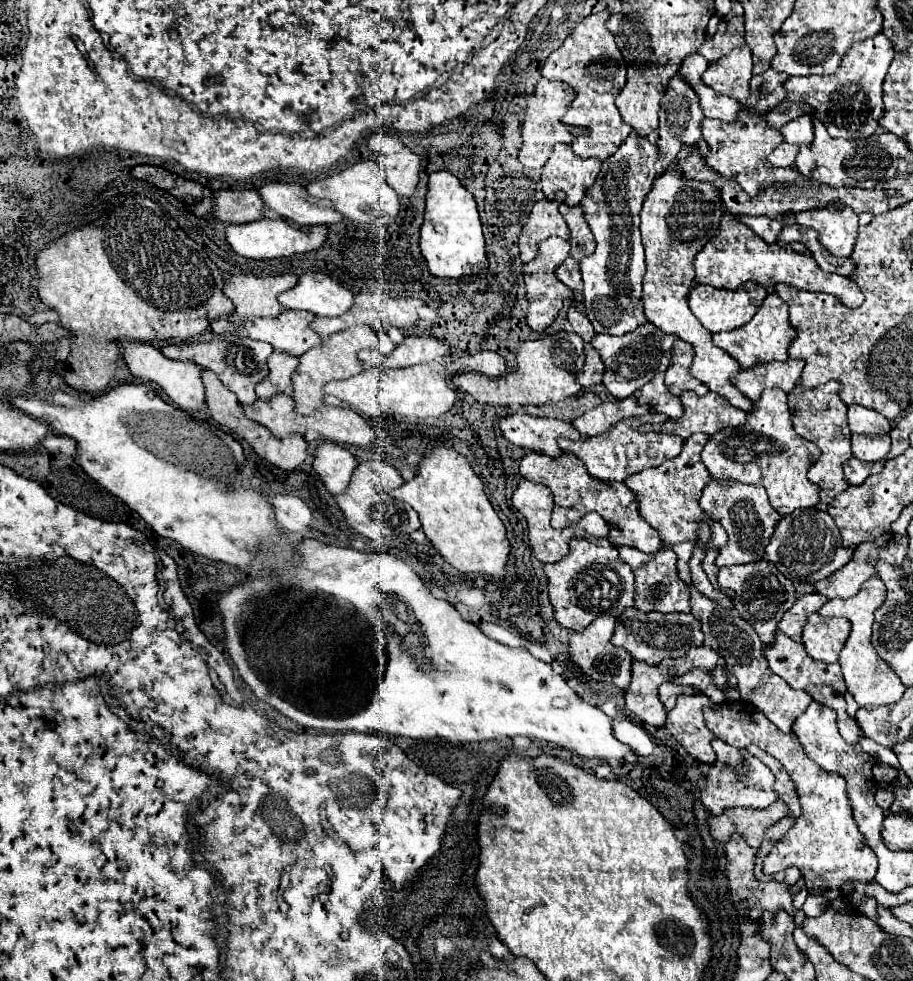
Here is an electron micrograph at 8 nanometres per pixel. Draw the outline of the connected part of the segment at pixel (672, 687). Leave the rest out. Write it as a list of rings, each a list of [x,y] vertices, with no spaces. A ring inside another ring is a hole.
[[[665,683],[665,685],[659,685],[659,699],[661,703],[665,705],[667,711],[671,711],[675,707],[675,701],[679,695],[683,693],[693,693],[693,687],[683,687],[683,685],[675,685],[675,683]]]

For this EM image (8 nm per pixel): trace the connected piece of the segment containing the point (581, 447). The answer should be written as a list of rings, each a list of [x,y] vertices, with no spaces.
[[[621,420],[617,425],[613,425],[613,429],[609,429],[609,433],[601,433],[597,437],[587,437],[583,441],[571,441],[571,439],[561,439],[557,441],[561,445],[563,451],[573,453],[575,457],[579,457],[583,461],[583,465],[587,467],[587,473],[601,479],[601,481],[625,481],[625,477],[641,471],[641,469],[649,469],[649,467],[657,467],[667,459],[675,459],[681,453],[684,440],[680,437],[667,435],[662,433],[639,433],[635,423],[628,423],[627,420]]]

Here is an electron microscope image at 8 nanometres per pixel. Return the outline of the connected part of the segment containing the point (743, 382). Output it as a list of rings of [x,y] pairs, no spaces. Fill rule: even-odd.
[[[795,359],[753,365],[753,369],[741,369],[737,377],[733,377],[733,385],[751,401],[757,401],[763,389],[779,387],[785,393],[789,393],[797,385],[803,367],[805,361],[795,361]]]

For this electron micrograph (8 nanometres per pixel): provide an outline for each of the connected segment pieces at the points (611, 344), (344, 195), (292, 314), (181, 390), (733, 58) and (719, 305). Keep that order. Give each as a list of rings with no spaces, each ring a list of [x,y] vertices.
[[[647,323],[645,327],[639,327],[633,333],[621,335],[621,337],[595,335],[593,349],[601,355],[601,361],[605,363],[605,373],[603,373],[601,383],[615,399],[633,395],[637,389],[641,389],[645,383],[649,383],[657,373],[663,373],[669,367],[671,347],[675,341],[677,341],[677,337],[661,333],[651,323]]]
[[[361,161],[361,163],[355,163],[355,165],[339,171],[333,177],[315,179],[315,181],[305,185],[305,191],[311,197],[329,199],[333,203],[333,209],[337,209],[343,217],[347,217],[355,223],[389,225],[399,215],[399,197],[387,185],[385,173],[381,171],[381,165],[377,165],[377,161]]]
[[[281,311],[279,317],[253,317],[245,321],[245,331],[251,339],[269,341],[273,349],[281,349],[301,357],[307,349],[321,345],[319,335],[309,327],[315,319],[309,311]]]
[[[123,341],[121,343],[121,355],[123,361],[127,363],[129,371],[135,377],[141,379],[149,379],[153,383],[157,383],[167,397],[179,405],[185,411],[199,411],[205,407],[205,391],[203,391],[203,383],[201,383],[201,367],[193,361],[173,361],[173,359],[165,359],[165,355],[155,349],[151,343],[139,343],[139,341]]]
[[[747,45],[733,49],[729,55],[709,63],[701,81],[721,95],[729,95],[737,101],[749,97],[751,81],[751,53]]]
[[[747,281],[737,291],[715,289],[709,285],[695,285],[689,291],[689,309],[695,313],[695,317],[701,321],[705,329],[709,329],[711,333],[721,333],[721,331],[731,331],[745,325],[753,317],[753,313],[757,311],[757,305],[761,305],[765,297],[767,297],[767,291],[753,281]]]

